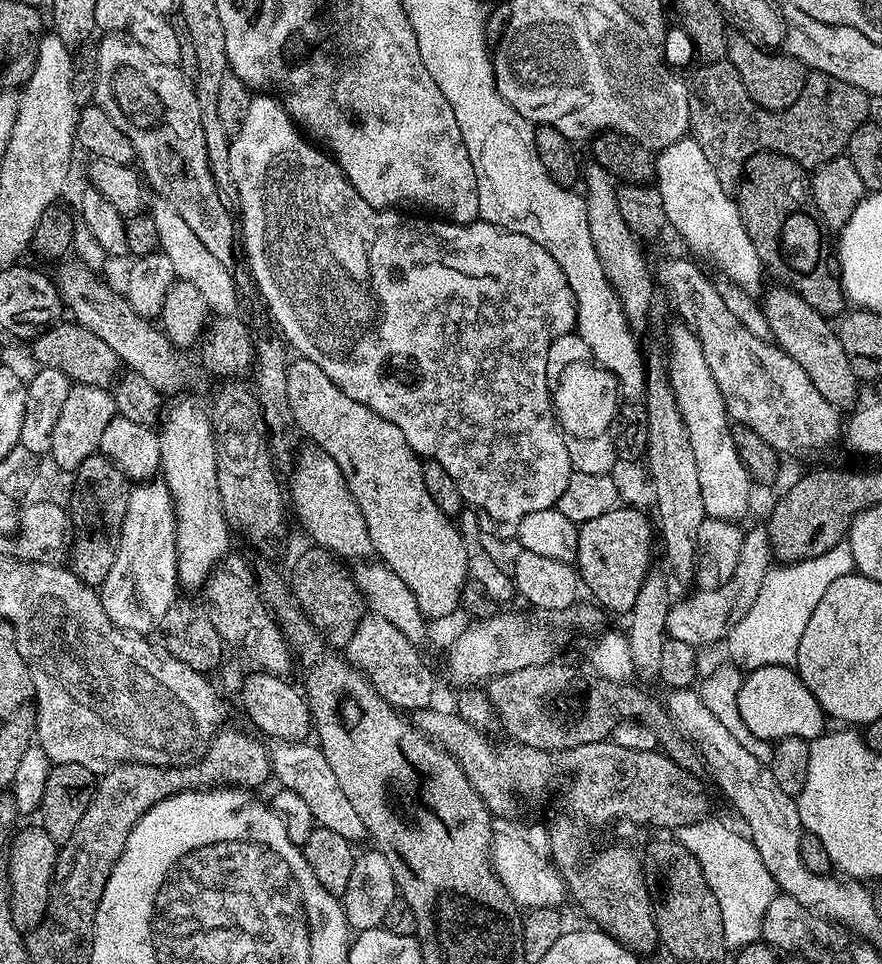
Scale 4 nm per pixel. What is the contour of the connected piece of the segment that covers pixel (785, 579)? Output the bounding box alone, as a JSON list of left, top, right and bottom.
[726,542,853,670]

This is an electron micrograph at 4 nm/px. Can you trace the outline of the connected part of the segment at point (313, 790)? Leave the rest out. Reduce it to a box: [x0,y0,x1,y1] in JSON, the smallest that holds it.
[268,742,369,842]

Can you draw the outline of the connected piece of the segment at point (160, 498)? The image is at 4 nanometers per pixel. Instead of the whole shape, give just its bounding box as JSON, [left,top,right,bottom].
[98,478,178,634]

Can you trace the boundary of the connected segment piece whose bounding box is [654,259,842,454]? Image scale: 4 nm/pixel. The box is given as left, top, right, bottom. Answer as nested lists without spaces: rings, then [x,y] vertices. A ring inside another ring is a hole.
[[[695,259],[692,260],[662,261],[657,267],[655,265],[654,280],[659,287],[661,284],[668,291],[669,298],[676,303],[676,312],[680,315],[677,317],[695,332],[706,358],[706,366],[710,366],[710,374],[714,374],[714,382],[718,382],[718,390],[722,390],[729,421],[750,426],[750,430],[770,442],[778,454],[820,452],[827,444],[839,441],[842,436],[841,409],[826,402],[826,398],[814,390],[814,382],[806,378],[806,370],[802,370],[794,358],[790,358],[775,343],[758,338],[758,334],[750,334],[750,330],[746,330],[746,326],[734,318],[726,302],[722,302],[722,294],[718,294],[716,284],[708,281],[707,274],[699,268],[701,265]]]

